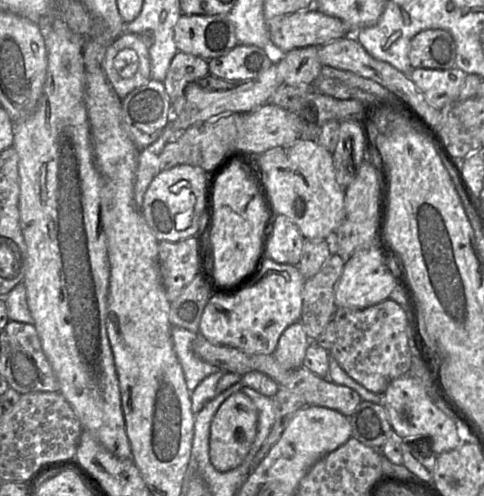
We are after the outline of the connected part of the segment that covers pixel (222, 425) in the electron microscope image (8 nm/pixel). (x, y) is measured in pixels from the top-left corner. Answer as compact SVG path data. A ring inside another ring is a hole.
M242 391L232 393L218 408L211 425L209 457L214 468L227 472L242 463L254 442L258 426L258 410L253 401Z

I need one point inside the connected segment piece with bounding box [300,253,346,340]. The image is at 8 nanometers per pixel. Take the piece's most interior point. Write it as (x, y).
(318, 294)

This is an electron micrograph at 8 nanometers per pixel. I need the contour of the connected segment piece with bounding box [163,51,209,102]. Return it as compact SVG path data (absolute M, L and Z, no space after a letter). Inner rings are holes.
M177 51L172 58L163 81L165 92L170 100L184 94L186 85L197 82L209 74L208 63L201 57Z

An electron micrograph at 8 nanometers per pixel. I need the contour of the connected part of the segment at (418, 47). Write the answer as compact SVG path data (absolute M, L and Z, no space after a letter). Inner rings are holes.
M444 29L420 31L410 41L409 60L412 68L454 68L456 45L451 33Z

